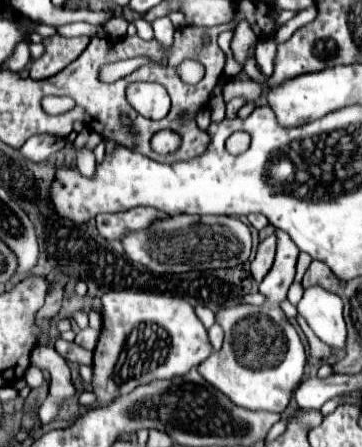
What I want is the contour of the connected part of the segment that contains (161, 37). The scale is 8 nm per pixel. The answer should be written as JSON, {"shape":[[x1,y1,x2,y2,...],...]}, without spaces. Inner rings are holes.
{"shape":[[161,17,161,19,155,19,153,21,153,31,155,31,155,39,163,45,163,47,169,47,171,45,171,37,175,33,175,27,171,23,169,17]]}

